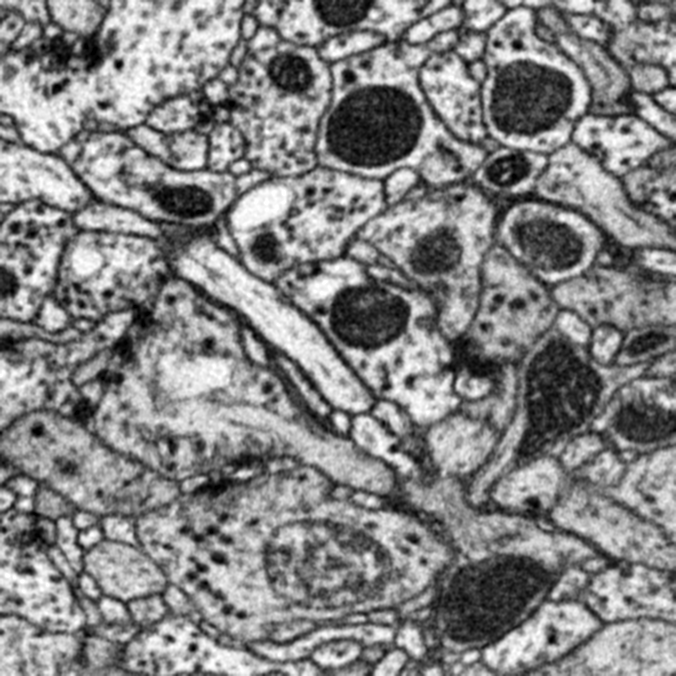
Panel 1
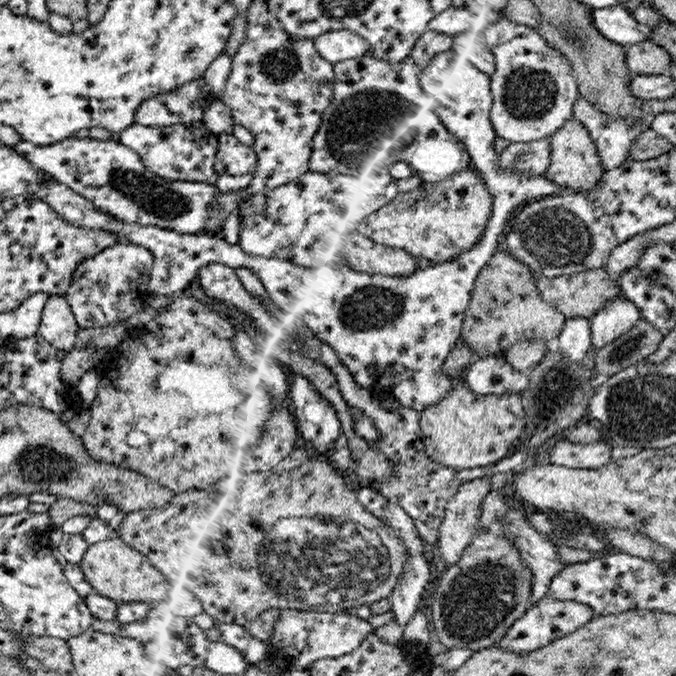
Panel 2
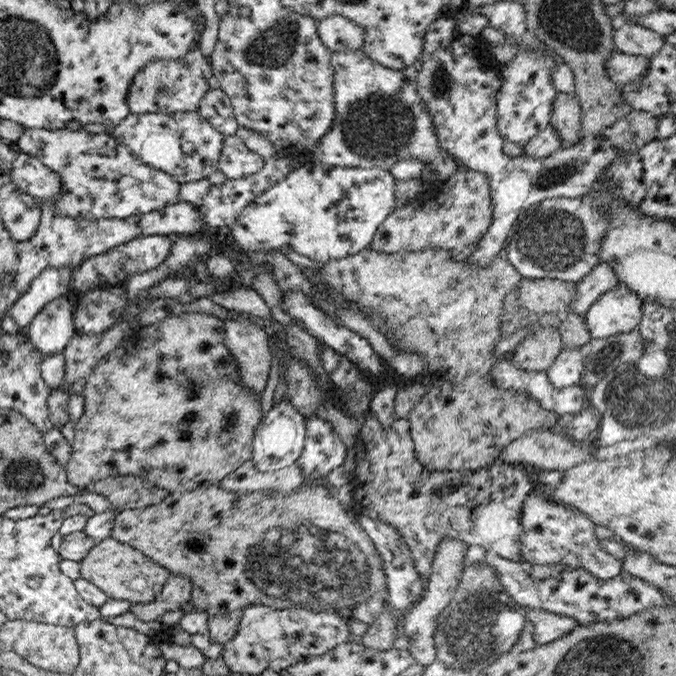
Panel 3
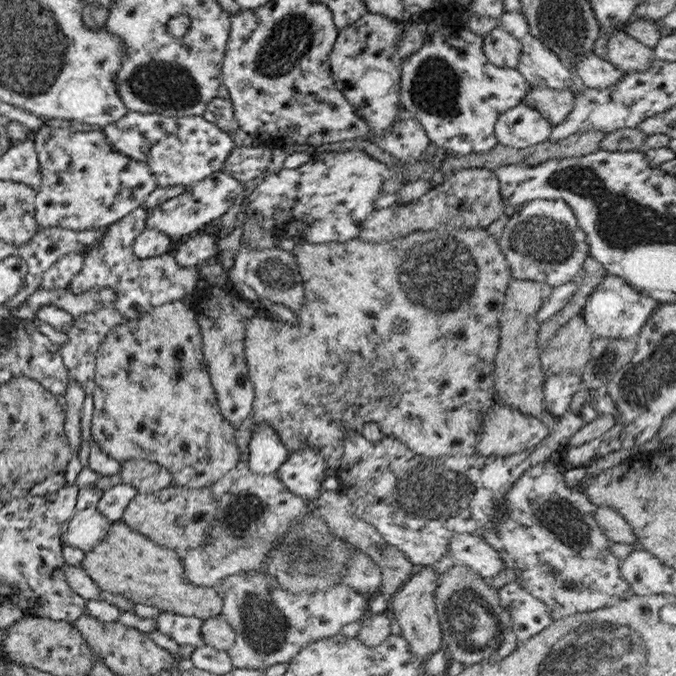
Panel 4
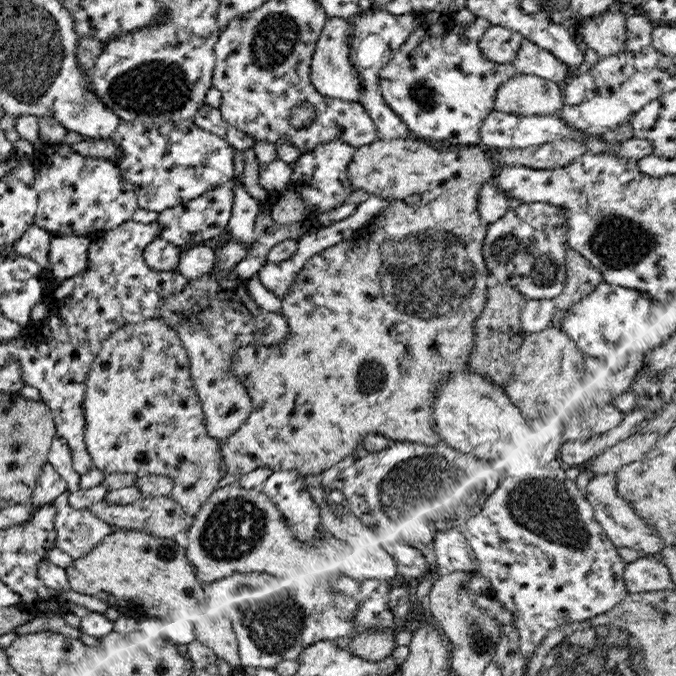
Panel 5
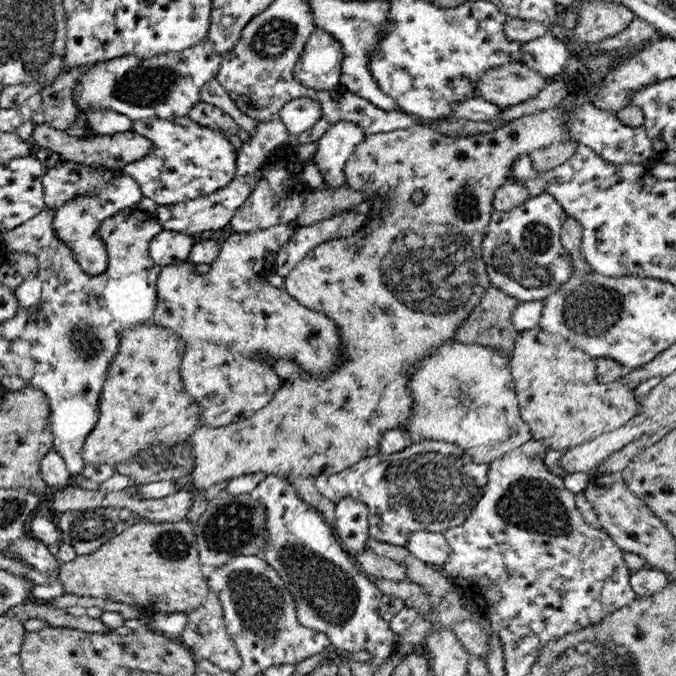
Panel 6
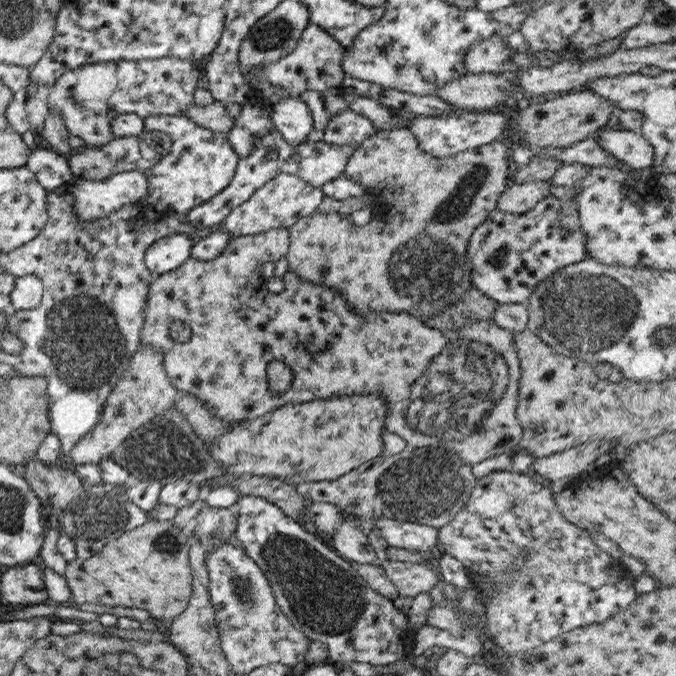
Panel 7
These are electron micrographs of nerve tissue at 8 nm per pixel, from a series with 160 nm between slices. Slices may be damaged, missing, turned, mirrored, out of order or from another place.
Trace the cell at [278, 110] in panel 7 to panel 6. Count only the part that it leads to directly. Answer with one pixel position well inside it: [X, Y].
[298, 116]

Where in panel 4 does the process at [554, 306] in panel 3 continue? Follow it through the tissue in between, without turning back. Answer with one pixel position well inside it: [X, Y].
[518, 379]

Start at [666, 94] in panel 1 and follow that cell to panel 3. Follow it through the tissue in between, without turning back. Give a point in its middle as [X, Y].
[621, 68]

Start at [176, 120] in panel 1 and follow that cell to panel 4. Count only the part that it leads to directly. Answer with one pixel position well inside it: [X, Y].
[168, 77]

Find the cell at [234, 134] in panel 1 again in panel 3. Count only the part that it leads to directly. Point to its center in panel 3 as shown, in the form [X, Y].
[235, 161]

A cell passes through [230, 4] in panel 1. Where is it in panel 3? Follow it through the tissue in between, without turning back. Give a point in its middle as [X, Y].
[40, 67]

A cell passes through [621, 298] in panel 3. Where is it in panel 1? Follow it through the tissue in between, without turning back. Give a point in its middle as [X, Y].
[605, 340]

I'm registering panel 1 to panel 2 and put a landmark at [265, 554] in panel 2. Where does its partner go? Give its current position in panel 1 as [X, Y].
[263, 559]

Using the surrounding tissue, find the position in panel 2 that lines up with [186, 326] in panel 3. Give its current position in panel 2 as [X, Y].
[181, 330]

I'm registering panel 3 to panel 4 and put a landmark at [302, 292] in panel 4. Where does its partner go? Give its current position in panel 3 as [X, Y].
[318, 302]

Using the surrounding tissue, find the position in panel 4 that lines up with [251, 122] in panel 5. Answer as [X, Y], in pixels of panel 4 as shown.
[257, 120]

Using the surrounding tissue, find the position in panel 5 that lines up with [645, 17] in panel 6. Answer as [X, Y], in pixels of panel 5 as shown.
[636, 24]

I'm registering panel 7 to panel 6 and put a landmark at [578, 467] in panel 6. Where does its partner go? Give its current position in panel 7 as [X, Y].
[576, 467]

